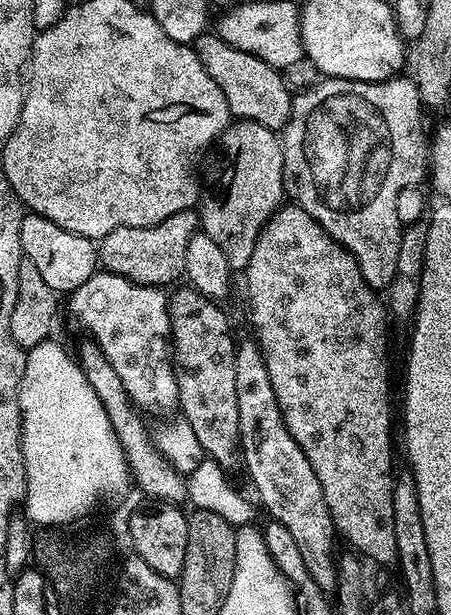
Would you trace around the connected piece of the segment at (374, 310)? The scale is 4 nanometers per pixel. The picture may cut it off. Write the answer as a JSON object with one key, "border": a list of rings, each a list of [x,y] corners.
{"border":[[[298,206],[287,207],[280,207],[279,211],[271,217],[263,233],[257,238],[253,258],[249,258],[245,269],[247,300],[251,303],[251,324],[255,327],[253,336],[259,341],[259,349],[265,358],[265,366],[269,370],[269,382],[273,382],[273,392],[277,394],[277,402],[281,406],[281,414],[289,434],[293,434],[305,458],[309,458],[309,466],[313,466],[313,474],[317,474],[317,482],[321,482],[321,490],[325,494],[325,502],[331,511],[336,533],[342,539],[344,536],[352,544],[348,545],[368,561],[376,560],[379,564],[394,565],[398,552],[393,534],[395,481],[393,471],[391,472],[391,380],[387,377],[388,309],[380,297],[380,301],[375,297],[378,296],[376,289],[371,288],[365,282],[365,278],[361,278],[361,270],[353,254],[346,252],[332,236],[328,236],[322,226],[305,210],[301,210]]]}

